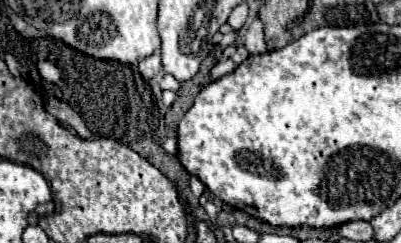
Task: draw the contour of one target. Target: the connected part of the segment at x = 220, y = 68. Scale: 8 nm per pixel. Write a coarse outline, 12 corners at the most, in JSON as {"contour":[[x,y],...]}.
{"contour":[[223,59],[211,69],[211,77],[231,73],[237,65],[231,59]]}

